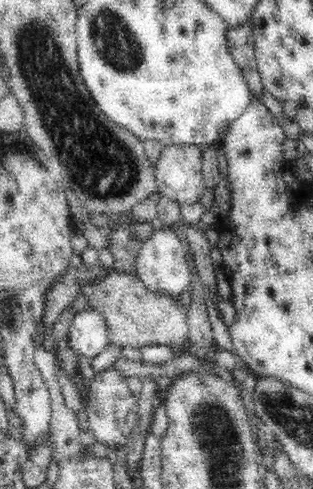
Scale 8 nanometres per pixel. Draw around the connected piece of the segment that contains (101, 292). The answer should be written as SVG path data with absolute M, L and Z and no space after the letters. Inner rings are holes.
M115 270L108 271L104 277L100 277L87 283L81 288L81 292L88 300L89 306L105 316L109 330L109 344L130 349L144 349L147 346L167 346L177 353L188 350L190 323L186 306L180 306L176 297L162 294L156 290L148 290L148 287L133 273L119 273Z

